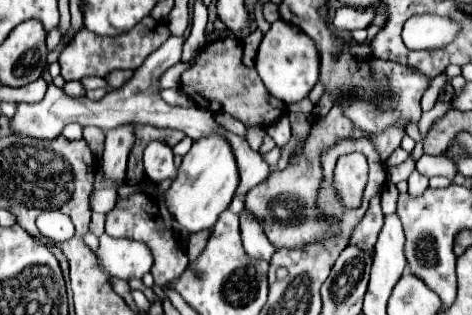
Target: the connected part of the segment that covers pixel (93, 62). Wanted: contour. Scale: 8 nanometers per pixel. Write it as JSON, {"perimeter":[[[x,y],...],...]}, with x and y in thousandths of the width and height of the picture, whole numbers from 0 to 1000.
{"perimeter":[[[309,67],[292,73],[288,86],[258,105],[254,117],[212,117],[212,111],[199,111],[174,86],[157,111],[157,124],[144,130],[144,143],[131,156],[131,168],[123,181],[123,200],[131,213],[131,244],[140,257],[165,257],[182,238],[220,244],[237,219],[292,219],[305,200],[305,187],[322,162],[331,162],[356,117],[360,117],[360,105],[356,105],[352,79],[326,73],[318,86],[318,79],[309,79]]]}

